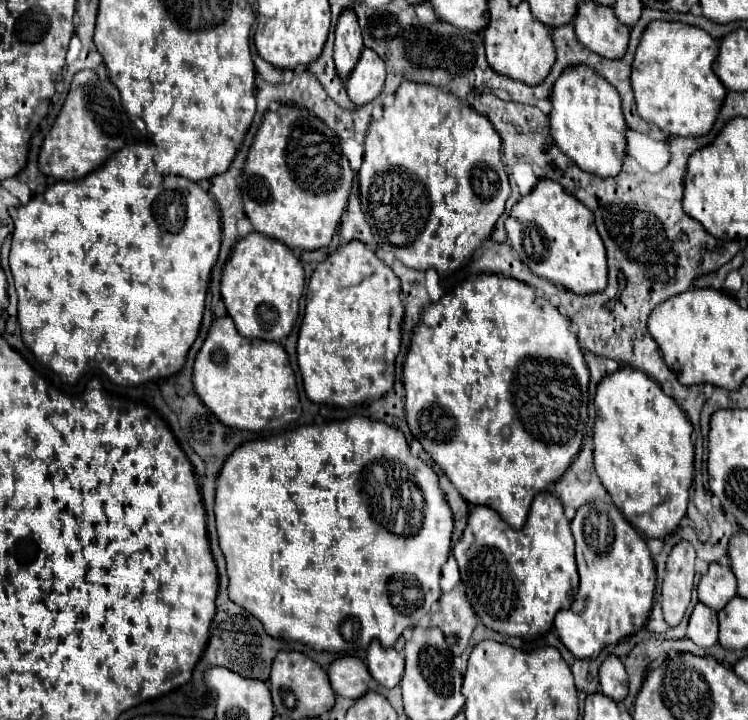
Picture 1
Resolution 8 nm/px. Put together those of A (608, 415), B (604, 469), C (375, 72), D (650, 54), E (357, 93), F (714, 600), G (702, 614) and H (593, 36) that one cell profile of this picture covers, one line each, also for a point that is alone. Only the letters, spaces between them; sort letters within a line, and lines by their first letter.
A B
C E
D
F
G
H

